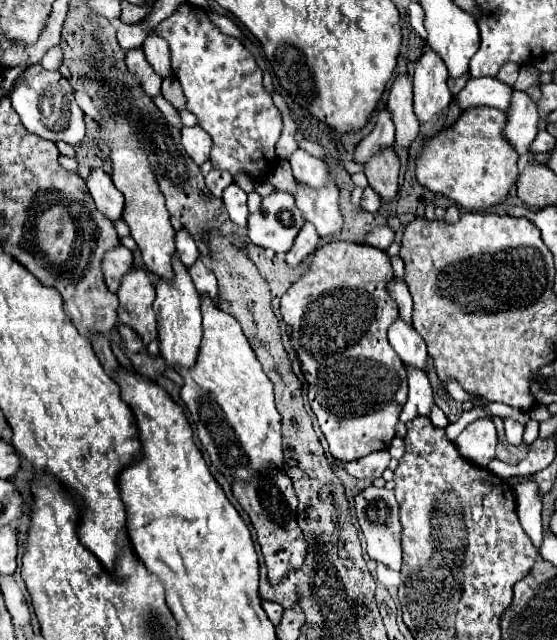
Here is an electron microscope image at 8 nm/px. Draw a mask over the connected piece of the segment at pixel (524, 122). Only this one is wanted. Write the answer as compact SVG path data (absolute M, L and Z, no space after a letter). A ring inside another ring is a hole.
M514 91L512 103L506 111L504 139L516 149L520 157L530 151L530 145L536 137L536 123L538 123L536 103L528 99L524 91Z

